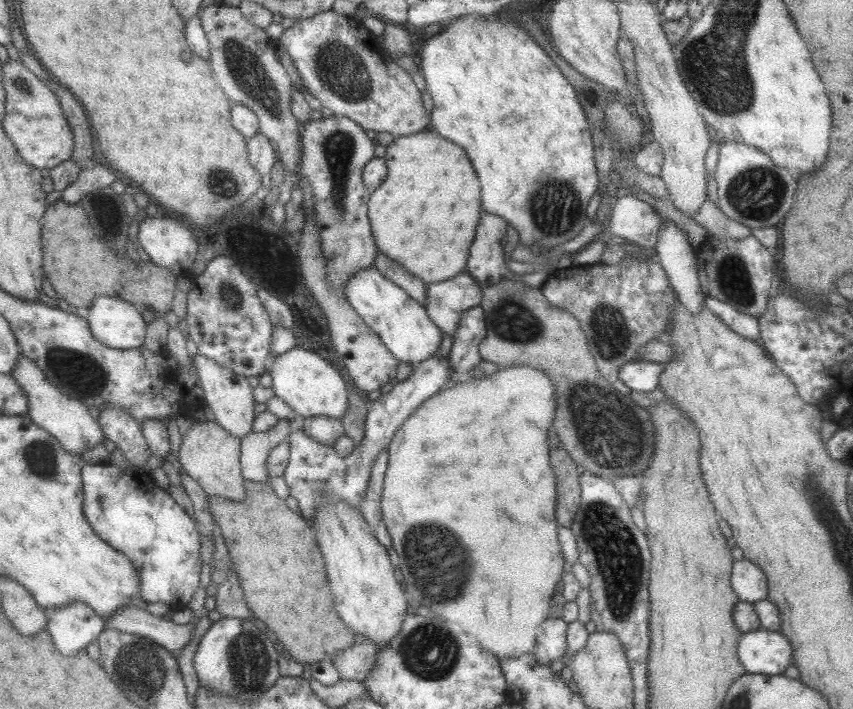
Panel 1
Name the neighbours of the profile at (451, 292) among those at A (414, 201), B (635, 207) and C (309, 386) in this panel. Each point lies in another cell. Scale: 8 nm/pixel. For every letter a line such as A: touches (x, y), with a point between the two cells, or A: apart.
A: touches (445, 279)
B: apart
C: apart

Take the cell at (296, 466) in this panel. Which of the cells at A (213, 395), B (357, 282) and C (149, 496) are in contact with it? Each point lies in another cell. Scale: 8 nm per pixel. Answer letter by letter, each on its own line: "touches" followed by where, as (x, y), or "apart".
A: apart
B: touches (423, 359)
C: apart

